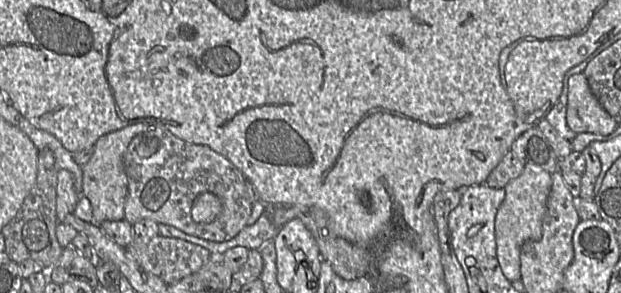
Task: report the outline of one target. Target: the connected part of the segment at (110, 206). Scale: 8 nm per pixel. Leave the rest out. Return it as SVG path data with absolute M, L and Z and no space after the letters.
M135 123L122 129L101 136L94 144L94 153L82 166L82 195L87 197L92 206L93 221L99 225L103 221L119 221L125 216L124 206L128 193L128 180L124 168L124 156L131 140L139 133L148 130L150 125Z

